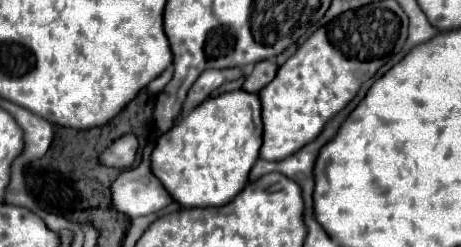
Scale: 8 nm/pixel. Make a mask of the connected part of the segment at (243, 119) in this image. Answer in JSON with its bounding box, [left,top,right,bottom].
[149,90,261,208]

